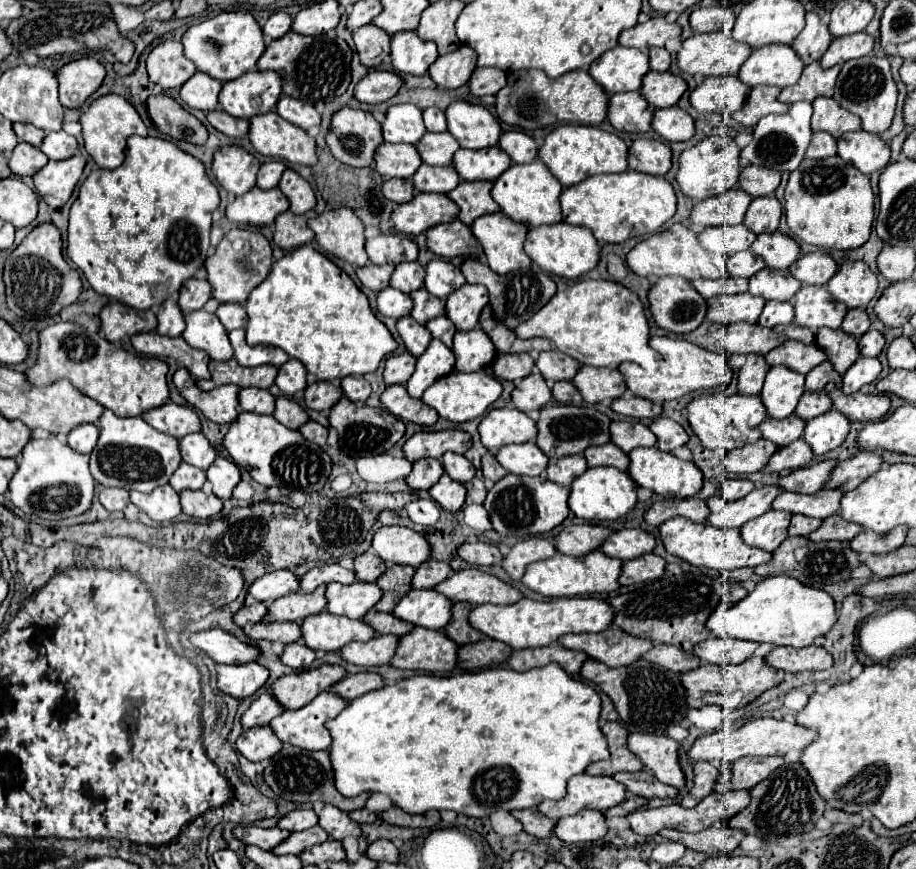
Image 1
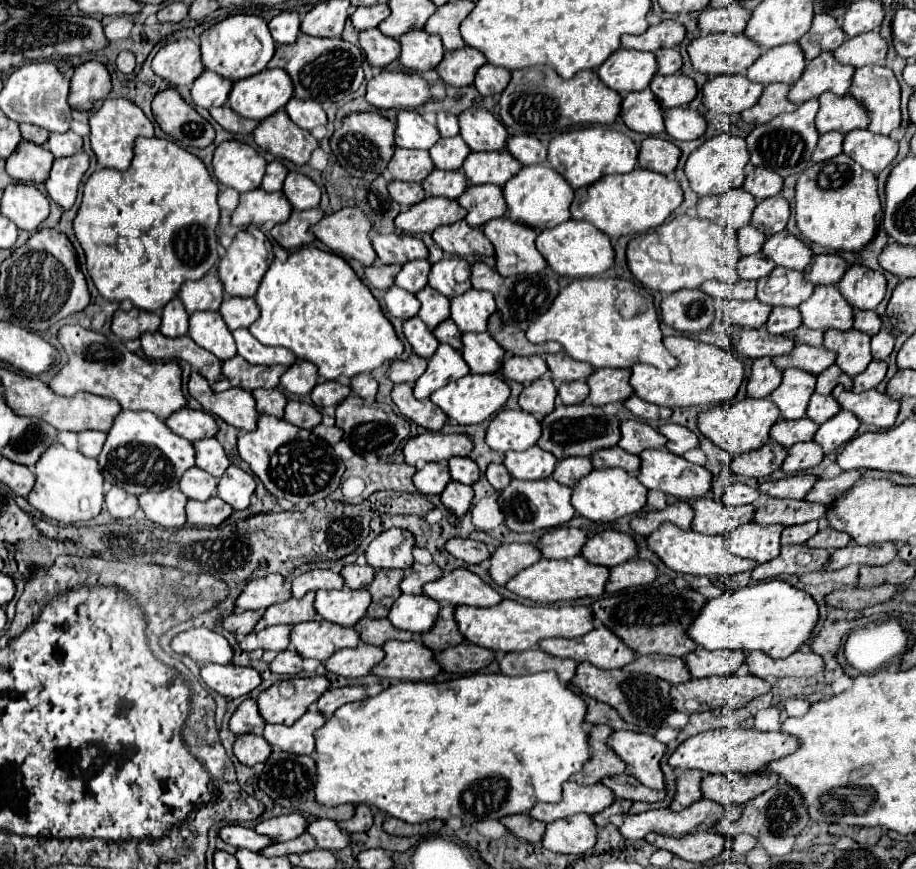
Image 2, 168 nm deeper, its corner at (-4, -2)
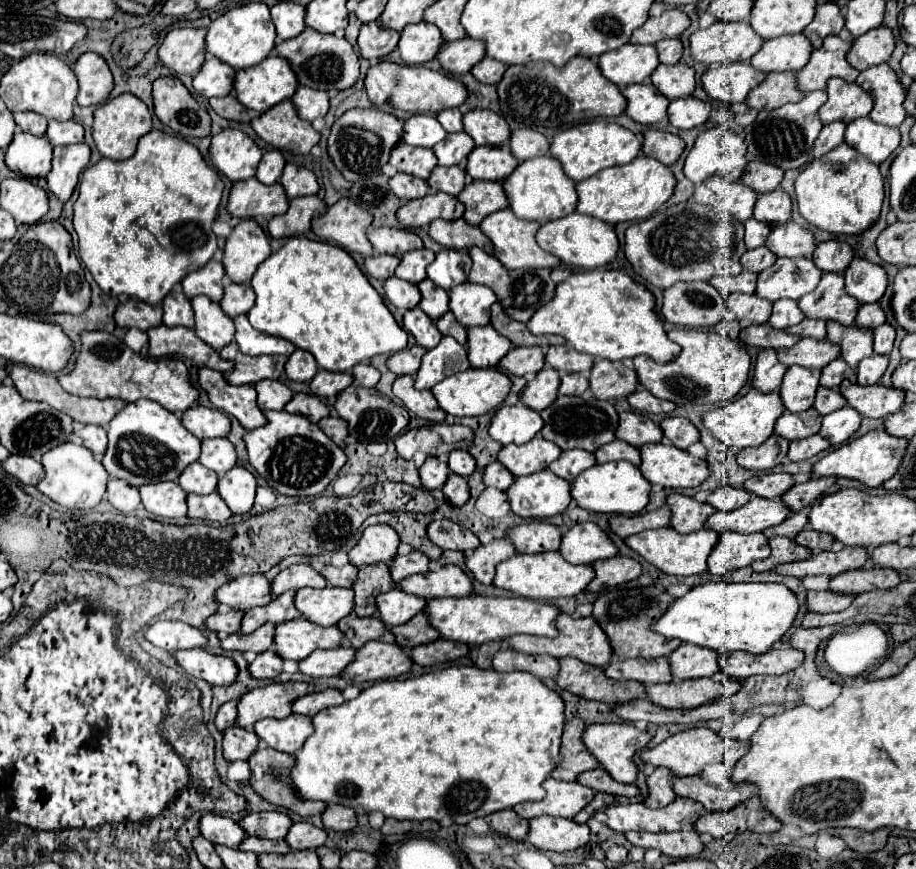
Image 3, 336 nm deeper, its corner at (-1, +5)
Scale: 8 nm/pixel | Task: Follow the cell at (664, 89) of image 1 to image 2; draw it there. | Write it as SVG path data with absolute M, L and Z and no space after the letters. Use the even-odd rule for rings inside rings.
M676 72L670 76L656 74L650 82L650 90L656 94L660 100L662 108L676 108L676 106L686 106L694 100L696 96L696 84L692 78Z

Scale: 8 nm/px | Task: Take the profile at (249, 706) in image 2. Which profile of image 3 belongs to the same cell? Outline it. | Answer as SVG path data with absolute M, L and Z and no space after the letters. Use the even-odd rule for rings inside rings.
M227 701L227 705L221 705L215 715L215 727L223 731L235 725L235 713L237 713L237 701Z

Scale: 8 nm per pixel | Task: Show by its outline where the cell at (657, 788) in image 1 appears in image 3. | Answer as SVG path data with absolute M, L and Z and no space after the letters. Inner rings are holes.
M593 769L593 771L585 771L577 777L577 781L593 791L601 791L601 793L609 793L609 795L625 795L625 797L635 797L639 791L635 785L619 785L613 777L607 777L607 773L603 773L603 769Z

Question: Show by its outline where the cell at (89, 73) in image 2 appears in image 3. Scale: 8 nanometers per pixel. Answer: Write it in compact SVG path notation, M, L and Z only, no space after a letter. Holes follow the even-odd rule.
M83 53L73 67L79 79L79 105L99 105L113 89L113 75L105 59L97 53Z

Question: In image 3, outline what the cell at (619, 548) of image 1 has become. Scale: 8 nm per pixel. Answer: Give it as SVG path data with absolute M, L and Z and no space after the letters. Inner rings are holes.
M579 523L565 531L559 545L559 553L565 561L573 565L589 565L597 559L609 559L617 555L617 547L595 523Z

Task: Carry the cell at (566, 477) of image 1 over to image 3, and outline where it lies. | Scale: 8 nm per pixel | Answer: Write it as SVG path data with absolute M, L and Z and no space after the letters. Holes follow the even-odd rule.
M569 449L569 451L563 451L559 455L559 459L549 465L549 469L555 475L559 475L561 479L573 481L581 471L585 471L593 465L595 465L595 455L593 453L587 453L583 449Z

